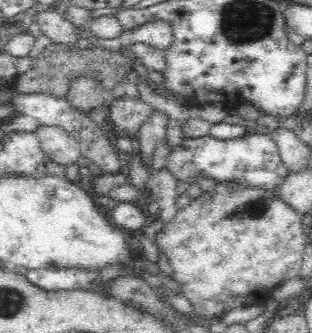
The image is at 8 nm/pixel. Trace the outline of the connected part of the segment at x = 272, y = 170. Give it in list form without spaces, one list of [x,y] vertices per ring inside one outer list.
[[[244,133],[242,137],[222,141],[208,135],[197,138],[184,138],[167,153],[163,168],[169,171],[176,181],[194,185],[197,180],[211,180],[229,183],[238,187],[251,187],[262,191],[276,191],[284,179],[290,175],[279,154],[279,147],[268,134]]]

